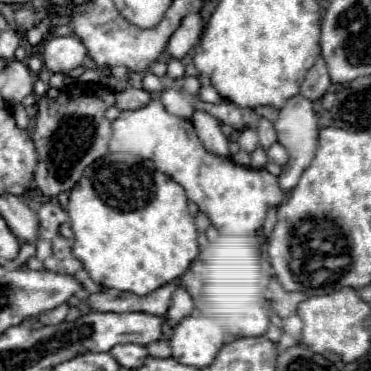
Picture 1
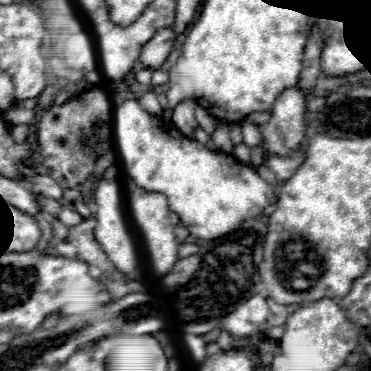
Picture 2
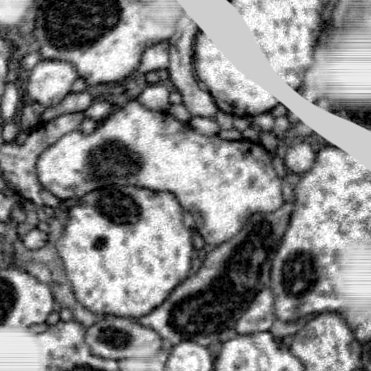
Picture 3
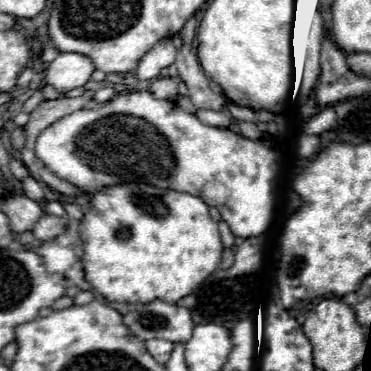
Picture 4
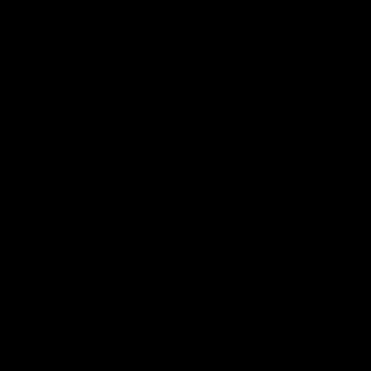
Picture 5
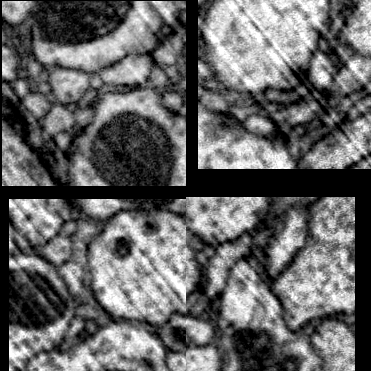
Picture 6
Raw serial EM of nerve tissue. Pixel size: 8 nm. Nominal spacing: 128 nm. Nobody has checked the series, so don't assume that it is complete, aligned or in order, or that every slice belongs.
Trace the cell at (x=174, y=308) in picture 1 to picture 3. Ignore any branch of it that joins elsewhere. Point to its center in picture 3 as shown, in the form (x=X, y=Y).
(x=155, y=365)

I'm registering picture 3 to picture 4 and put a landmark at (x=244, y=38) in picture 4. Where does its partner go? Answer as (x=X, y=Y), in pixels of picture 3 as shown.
(x=262, y=29)

